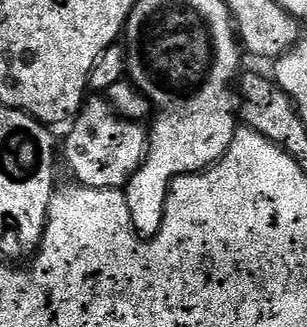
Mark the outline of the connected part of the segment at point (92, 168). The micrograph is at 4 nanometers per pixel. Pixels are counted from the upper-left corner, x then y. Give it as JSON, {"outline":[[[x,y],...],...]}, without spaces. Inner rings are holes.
{"outline":[[[104,95],[89,96],[68,127],[64,141],[62,137],[62,161],[86,189],[123,190],[148,153],[149,130],[141,122],[119,117]]]}

